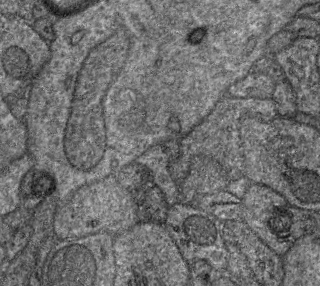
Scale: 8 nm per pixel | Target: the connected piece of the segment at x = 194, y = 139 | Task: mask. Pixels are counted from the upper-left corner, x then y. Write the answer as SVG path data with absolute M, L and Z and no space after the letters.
M226 94L222 96L208 116L179 140L179 155L176 159L170 160L168 166L172 179L179 184L188 175L192 158L199 155L216 160L229 180L243 176L243 151L239 127L241 120L247 116L265 123L271 122L278 116L276 104L271 98L235 98Z

